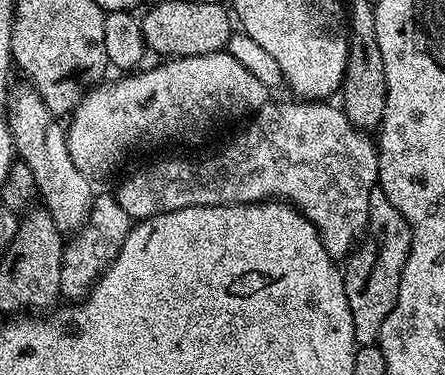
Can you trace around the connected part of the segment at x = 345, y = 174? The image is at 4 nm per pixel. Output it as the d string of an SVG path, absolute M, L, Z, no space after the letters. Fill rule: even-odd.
M290 99L284 105L274 105L268 103L254 114L246 122L247 126L236 135L235 141L231 141L228 145L220 147L216 153L211 153L208 157L167 157L164 161L155 161L152 165L143 165L136 173L131 173L119 185L119 190L114 190L113 195L117 199L117 203L121 205L121 211L125 211L135 221L144 221L146 217L153 215L161 215L169 211L181 211L181 207L205 207L206 205L253 205L260 201L270 201L278 199L283 203L290 203L294 208L306 217L309 223L313 223L319 231L319 237L323 241L325 251L329 251L329 255L336 259L343 259L354 250L357 242L367 231L367 219L369 217L369 195L377 187L379 180L379 150L376 142L371 141L366 132L355 129L353 123L349 121L342 108L335 109L331 103L310 103L302 99Z

